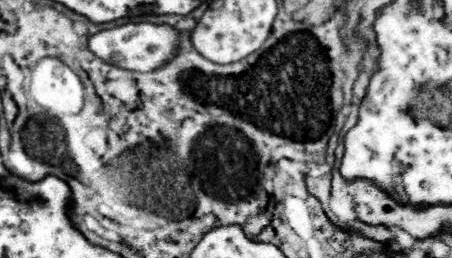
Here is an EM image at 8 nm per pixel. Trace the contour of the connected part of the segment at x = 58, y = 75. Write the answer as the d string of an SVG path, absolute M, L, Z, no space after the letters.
M44 57L30 77L32 99L50 113L78 113L84 103L80 77L60 59Z

